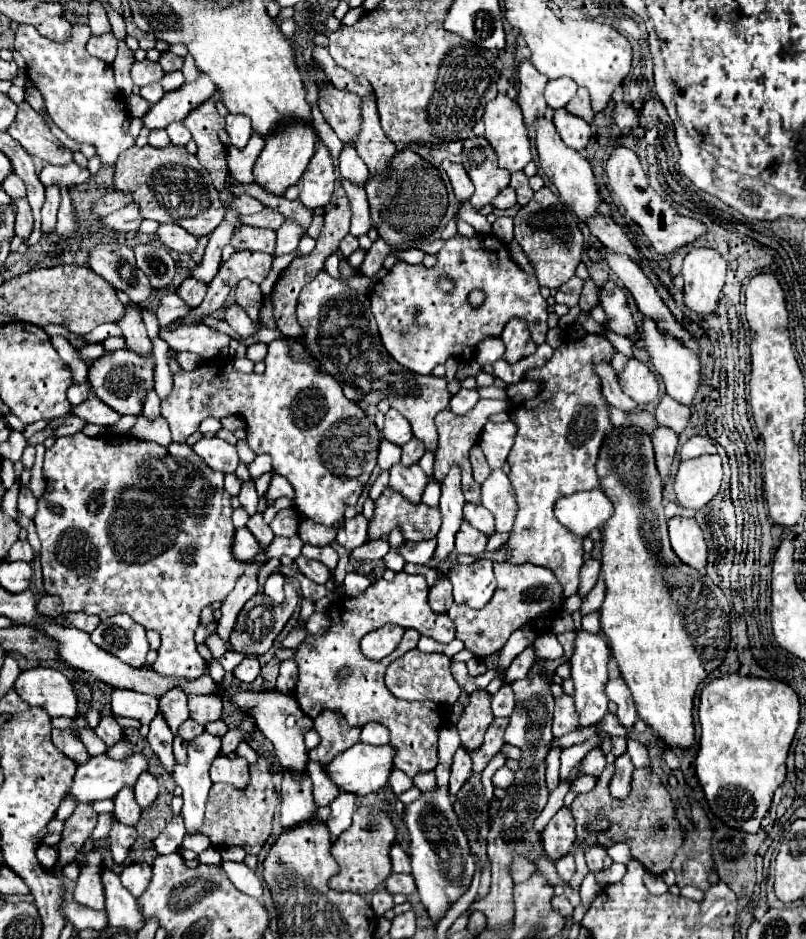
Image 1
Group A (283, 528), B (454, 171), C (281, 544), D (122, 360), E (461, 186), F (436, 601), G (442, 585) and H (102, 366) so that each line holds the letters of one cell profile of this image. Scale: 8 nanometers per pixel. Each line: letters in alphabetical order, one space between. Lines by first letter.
A
B E
C
D H
F G

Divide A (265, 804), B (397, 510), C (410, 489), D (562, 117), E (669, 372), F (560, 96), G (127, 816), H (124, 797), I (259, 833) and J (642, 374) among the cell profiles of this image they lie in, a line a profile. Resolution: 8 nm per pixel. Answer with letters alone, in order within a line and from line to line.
A I
B
C
D
E
F
G H
J

